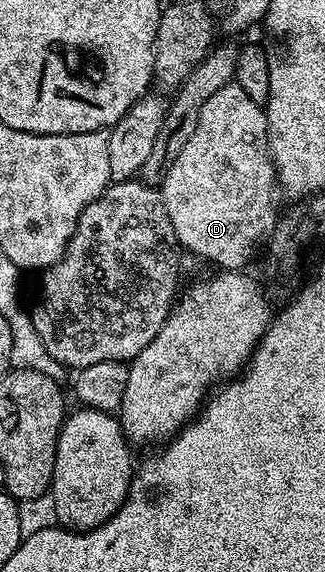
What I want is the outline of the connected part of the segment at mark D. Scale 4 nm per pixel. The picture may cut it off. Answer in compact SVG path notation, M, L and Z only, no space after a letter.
M231 84L220 88L220 92L215 92L209 100L204 100L204 108L200 108L200 120L188 136L188 144L180 148L180 152L175 158L169 159L166 172L162 175L160 183L164 208L168 208L168 220L172 220L172 228L178 237L179 247L183 251L191 250L198 258L203 258L206 262L211 262L211 267L222 270L242 270L250 262L250 257L254 254L254 249L258 246L258 241L265 239L267 235L275 229L276 219L279 217L277 198L280 198L280 187L278 185L278 173L274 170L274 160L270 156L270 137L268 136L268 124L266 123L266 112L263 107L256 104L237 84Z

